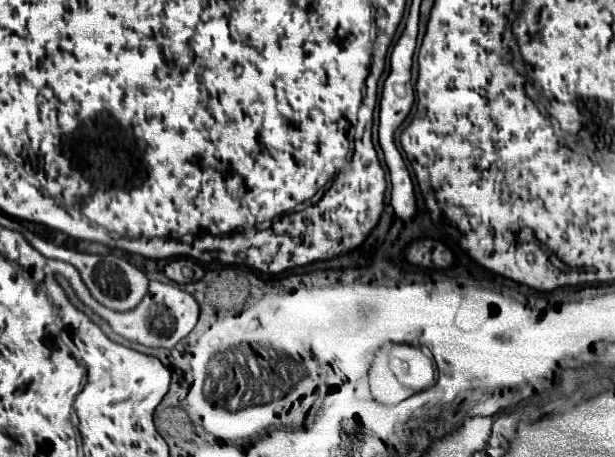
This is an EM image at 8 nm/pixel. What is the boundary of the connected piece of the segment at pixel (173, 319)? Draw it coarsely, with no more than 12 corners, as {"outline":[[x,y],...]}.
{"outline":[[61,262],[77,298],[123,338],[177,346],[197,324],[197,300],[163,282],[129,312],[101,306]]}

